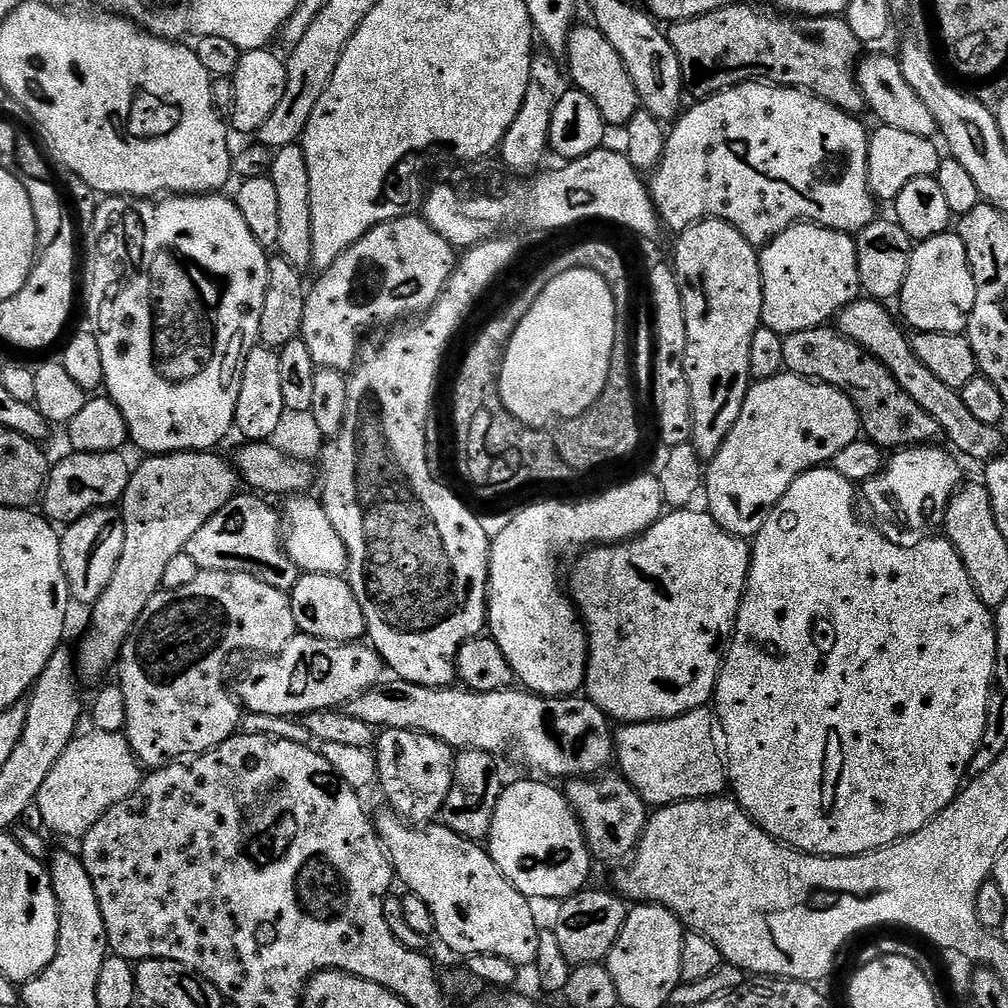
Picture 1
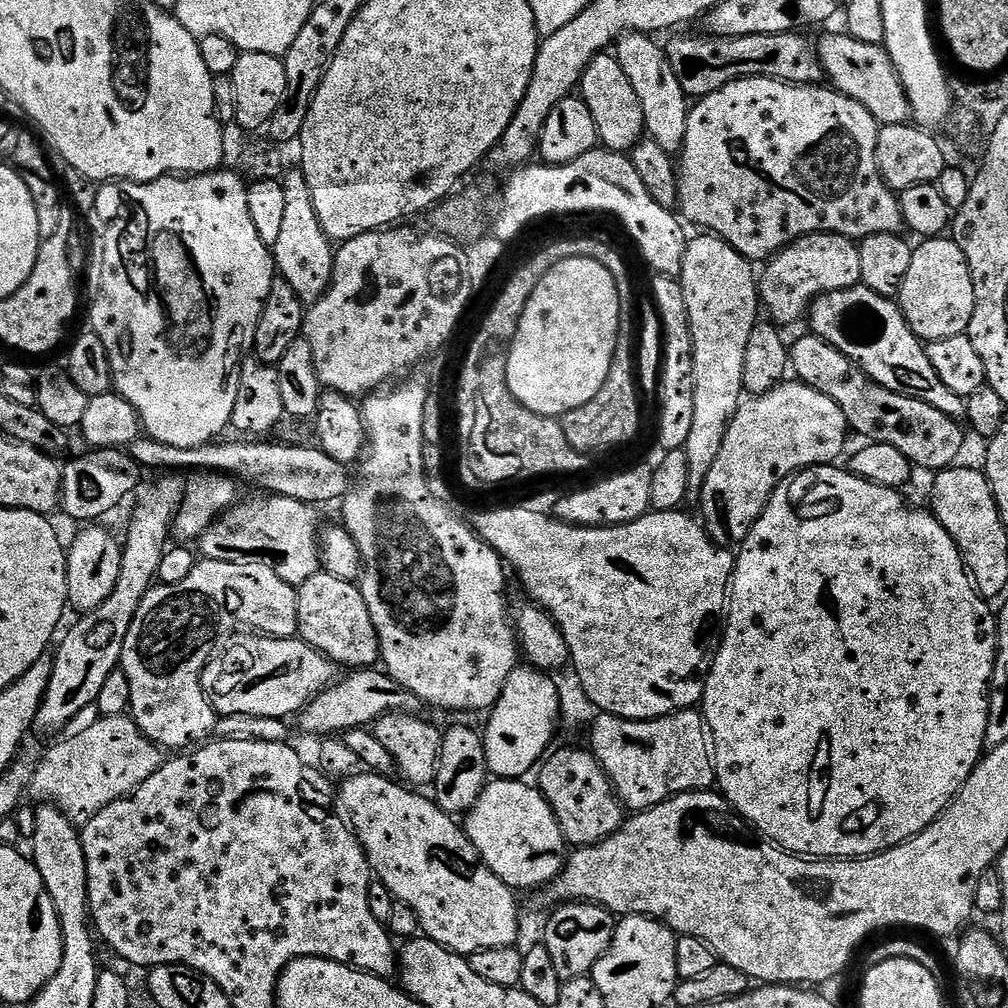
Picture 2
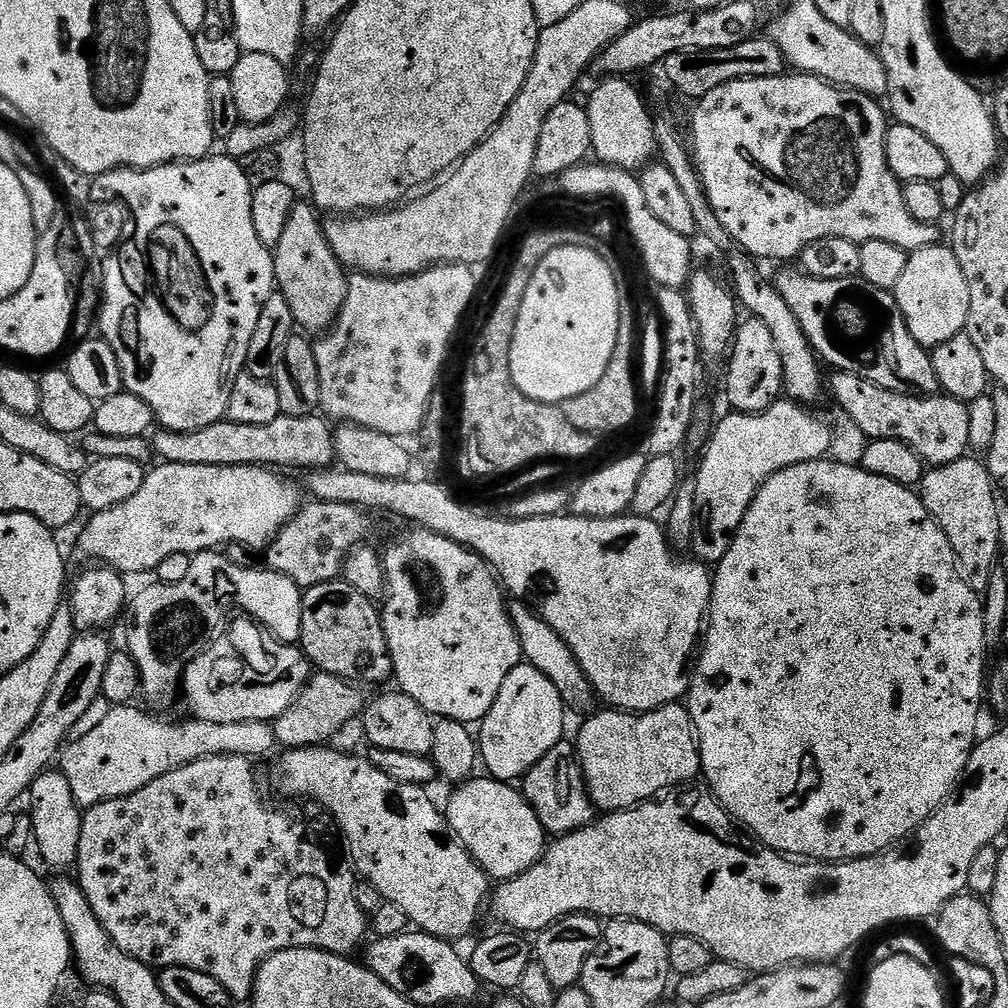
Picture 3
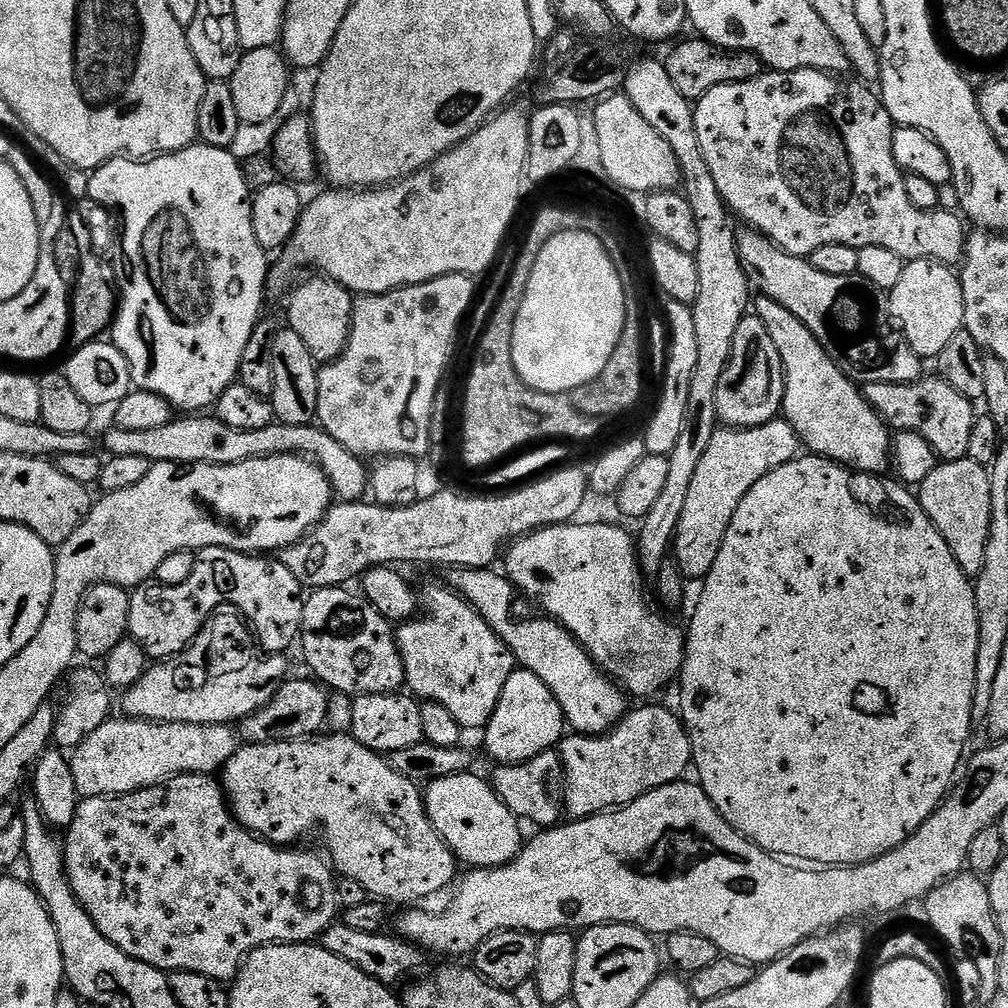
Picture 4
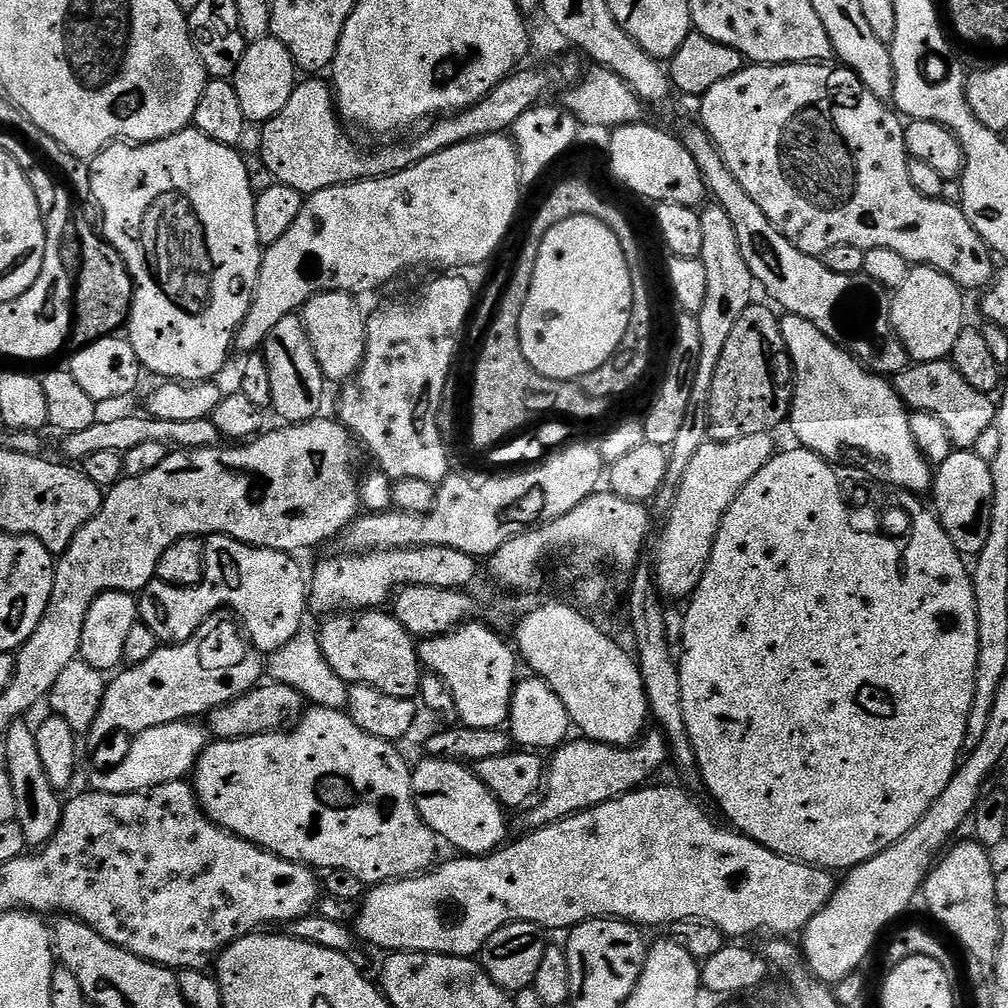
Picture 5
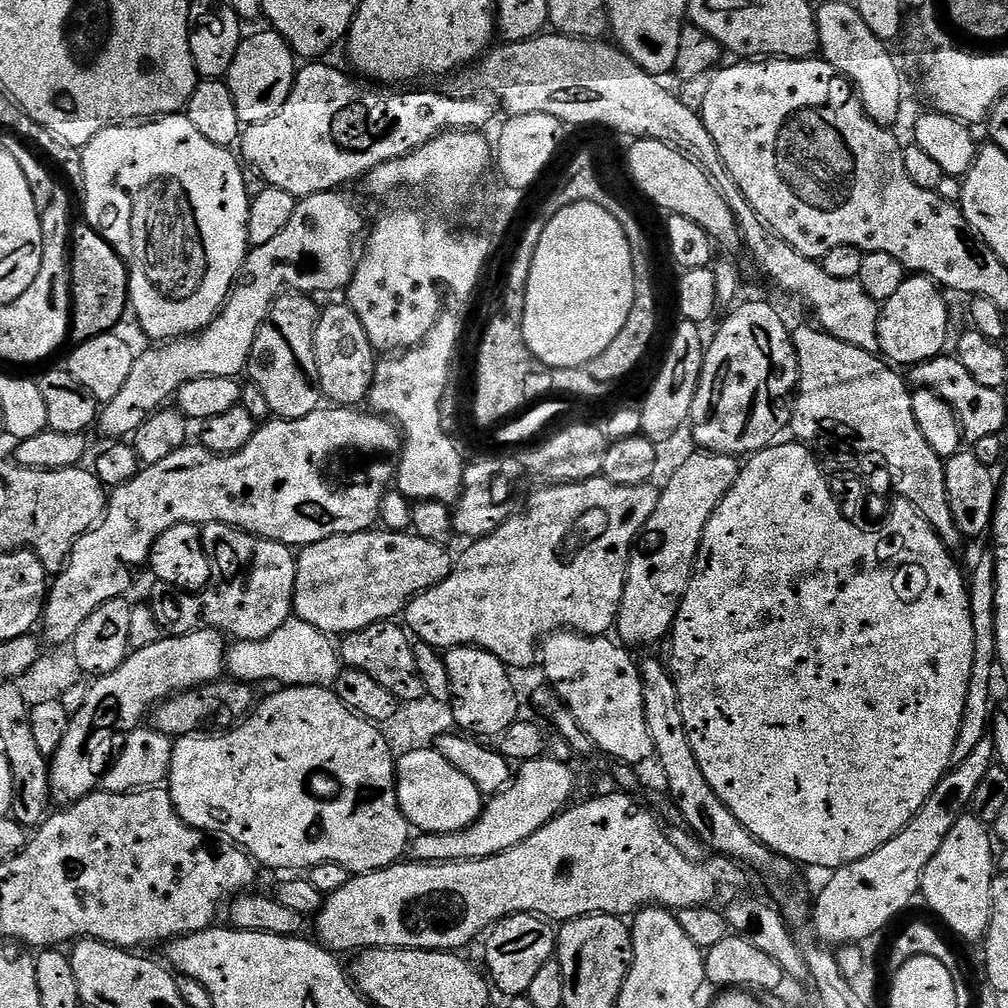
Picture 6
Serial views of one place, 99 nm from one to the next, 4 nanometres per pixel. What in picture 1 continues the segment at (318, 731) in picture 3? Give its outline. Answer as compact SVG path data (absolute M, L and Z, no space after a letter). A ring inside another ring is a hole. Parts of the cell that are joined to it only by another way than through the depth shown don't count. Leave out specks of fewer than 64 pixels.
M393 679L392 684L381 682L366 690L347 705L348 715L362 718L373 729L410 730L433 736L453 750L472 749L501 754L507 748L516 748L516 756L525 760L532 768L548 778L591 778L603 773L607 764L614 760L614 728L607 716L591 700L579 695L563 698L537 696L527 690L505 690L503 692L469 692L460 686L431 688L418 686L405 680Z

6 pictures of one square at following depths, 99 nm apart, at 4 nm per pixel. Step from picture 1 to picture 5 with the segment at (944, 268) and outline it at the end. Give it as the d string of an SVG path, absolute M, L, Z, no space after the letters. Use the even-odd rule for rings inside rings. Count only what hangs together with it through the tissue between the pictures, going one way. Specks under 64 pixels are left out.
M923 266L913 267L912 273L902 282L900 288L895 289L892 301L892 330L895 339L908 351L909 357L917 364L949 359L954 350L954 342L958 342L958 334L964 331L964 296L959 284L955 284L946 274L937 268Z

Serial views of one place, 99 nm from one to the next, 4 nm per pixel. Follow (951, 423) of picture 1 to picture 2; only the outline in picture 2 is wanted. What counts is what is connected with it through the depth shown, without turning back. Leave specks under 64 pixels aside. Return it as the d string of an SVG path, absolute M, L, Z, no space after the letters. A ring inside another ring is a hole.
M863 286L834 290L812 301L810 320L811 316L811 331L859 364L874 383L886 386L886 390L894 390L894 394L926 402L926 406L934 406L934 410L942 410L942 414L950 418L964 420L965 397L954 394L954 390L938 378L934 366L930 366L925 341L912 333L895 299L874 294L874 290Z

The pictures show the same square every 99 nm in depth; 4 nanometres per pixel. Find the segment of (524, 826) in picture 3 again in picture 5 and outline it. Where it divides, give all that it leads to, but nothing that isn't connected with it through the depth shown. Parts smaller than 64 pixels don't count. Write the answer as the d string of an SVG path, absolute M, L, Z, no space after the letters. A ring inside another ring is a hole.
M424 758L420 765L415 765L412 768L412 794L416 801L416 809L420 812L420 819L443 843L445 840L446 843L453 844L460 851L457 853L491 854L505 843L505 809L500 801L493 796L492 791L476 777L476 773L471 767L455 760Z

